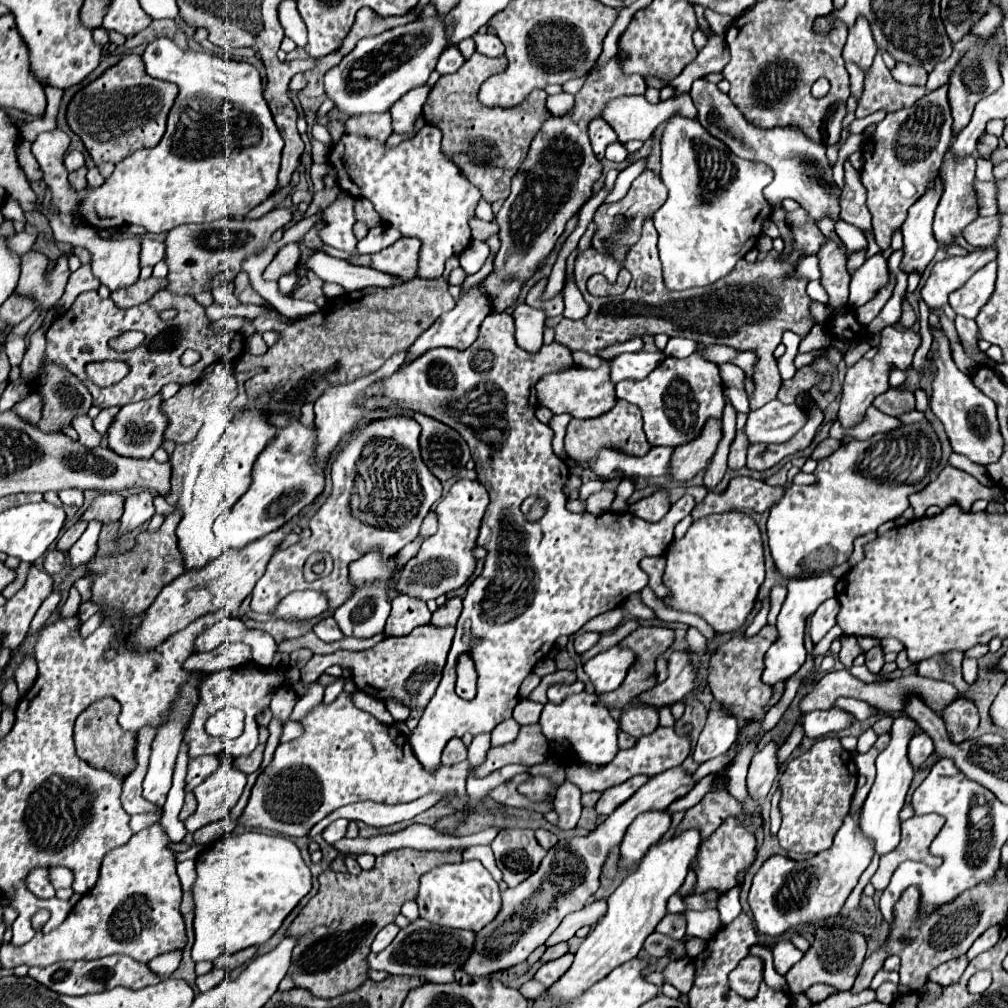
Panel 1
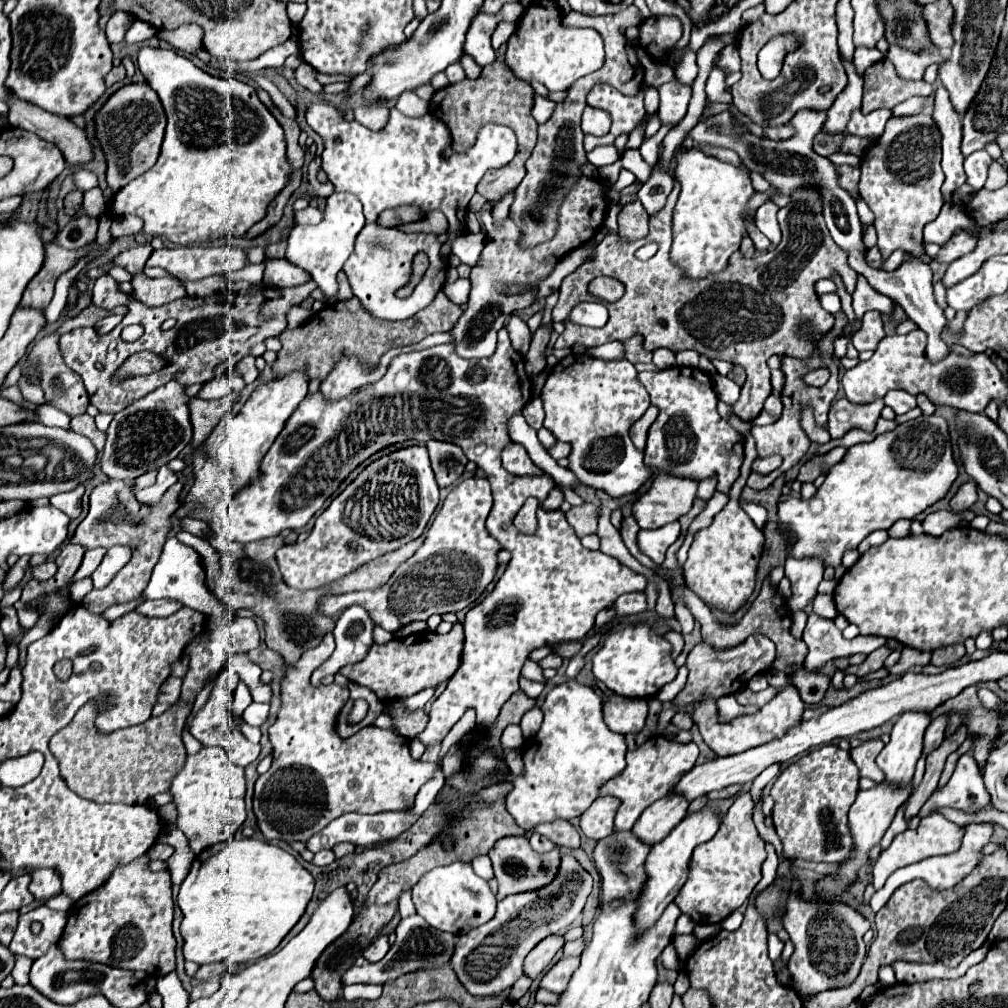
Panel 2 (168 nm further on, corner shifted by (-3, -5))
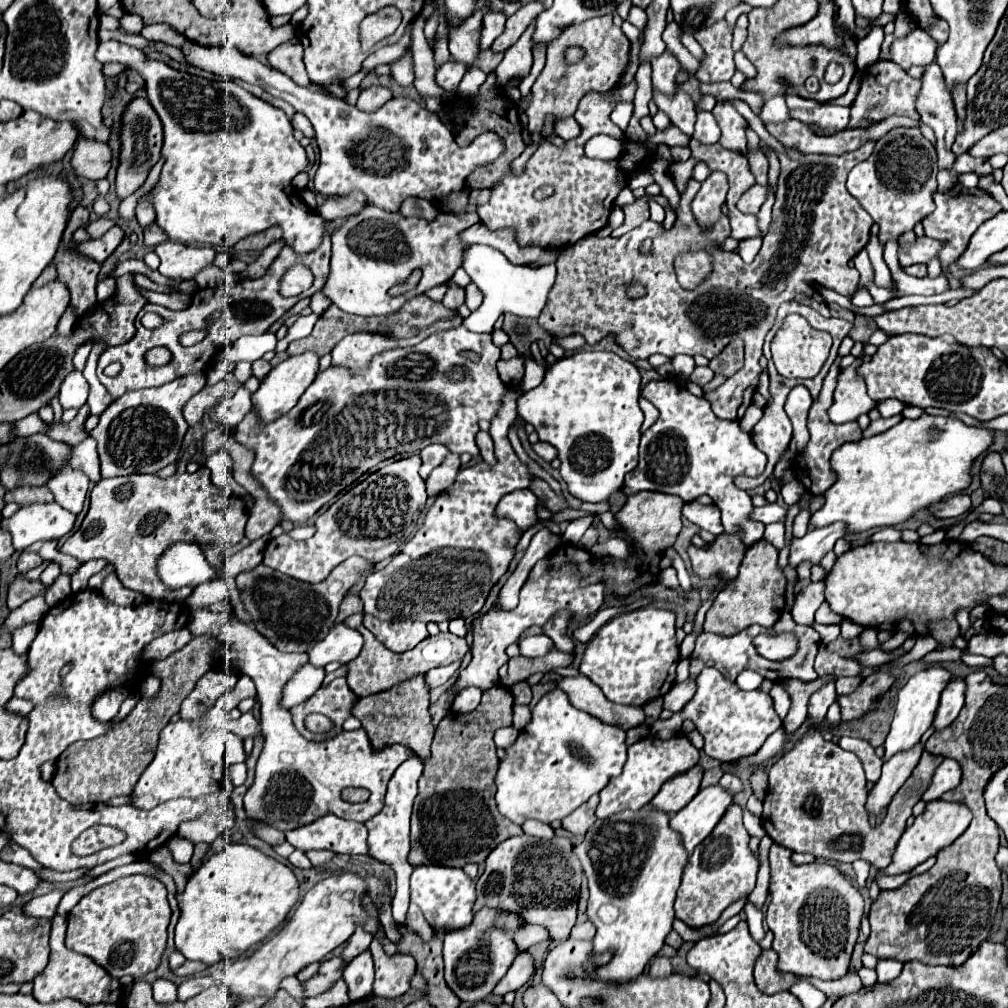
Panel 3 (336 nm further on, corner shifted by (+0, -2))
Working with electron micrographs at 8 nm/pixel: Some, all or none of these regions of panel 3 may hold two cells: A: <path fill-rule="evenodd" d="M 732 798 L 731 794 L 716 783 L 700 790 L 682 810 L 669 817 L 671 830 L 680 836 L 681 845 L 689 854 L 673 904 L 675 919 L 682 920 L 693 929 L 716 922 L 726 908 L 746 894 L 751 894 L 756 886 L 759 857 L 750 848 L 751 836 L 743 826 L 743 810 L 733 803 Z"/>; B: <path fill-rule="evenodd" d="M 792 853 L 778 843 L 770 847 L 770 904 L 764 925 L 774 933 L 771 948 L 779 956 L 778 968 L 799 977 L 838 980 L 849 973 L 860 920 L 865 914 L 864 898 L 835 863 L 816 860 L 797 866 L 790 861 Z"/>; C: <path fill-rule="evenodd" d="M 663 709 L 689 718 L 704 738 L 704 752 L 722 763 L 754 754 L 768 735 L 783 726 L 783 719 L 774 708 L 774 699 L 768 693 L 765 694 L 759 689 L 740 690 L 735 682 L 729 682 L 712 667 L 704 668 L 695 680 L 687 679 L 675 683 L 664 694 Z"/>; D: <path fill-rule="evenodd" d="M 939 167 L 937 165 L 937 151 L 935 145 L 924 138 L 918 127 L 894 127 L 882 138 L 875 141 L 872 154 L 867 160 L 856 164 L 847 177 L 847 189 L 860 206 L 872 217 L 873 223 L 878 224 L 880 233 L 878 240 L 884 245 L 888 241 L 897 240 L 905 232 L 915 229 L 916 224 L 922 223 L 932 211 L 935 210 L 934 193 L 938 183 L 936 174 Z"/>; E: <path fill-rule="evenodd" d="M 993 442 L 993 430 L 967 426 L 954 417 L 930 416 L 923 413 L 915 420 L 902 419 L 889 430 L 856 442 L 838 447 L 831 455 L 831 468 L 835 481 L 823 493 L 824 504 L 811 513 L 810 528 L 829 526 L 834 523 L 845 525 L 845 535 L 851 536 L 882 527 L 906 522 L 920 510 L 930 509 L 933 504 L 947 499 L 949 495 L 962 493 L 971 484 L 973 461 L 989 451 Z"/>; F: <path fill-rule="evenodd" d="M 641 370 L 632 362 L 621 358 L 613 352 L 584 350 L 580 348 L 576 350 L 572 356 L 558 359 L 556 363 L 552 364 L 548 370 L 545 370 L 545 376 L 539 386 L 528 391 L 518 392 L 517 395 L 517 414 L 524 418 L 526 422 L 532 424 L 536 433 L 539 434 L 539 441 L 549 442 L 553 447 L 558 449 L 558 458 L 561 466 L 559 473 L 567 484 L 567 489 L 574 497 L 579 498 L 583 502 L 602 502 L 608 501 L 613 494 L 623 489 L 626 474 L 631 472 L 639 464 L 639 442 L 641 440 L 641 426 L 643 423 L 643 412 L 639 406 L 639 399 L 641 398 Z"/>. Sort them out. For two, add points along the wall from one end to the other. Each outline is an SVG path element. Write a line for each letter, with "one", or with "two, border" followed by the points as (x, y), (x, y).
A: two, border (732, 802), (711, 832), (689, 855)
B: one
C: two, border (694, 680), (696, 688), (693, 695), (676, 712)
D: one
E: one
F: one

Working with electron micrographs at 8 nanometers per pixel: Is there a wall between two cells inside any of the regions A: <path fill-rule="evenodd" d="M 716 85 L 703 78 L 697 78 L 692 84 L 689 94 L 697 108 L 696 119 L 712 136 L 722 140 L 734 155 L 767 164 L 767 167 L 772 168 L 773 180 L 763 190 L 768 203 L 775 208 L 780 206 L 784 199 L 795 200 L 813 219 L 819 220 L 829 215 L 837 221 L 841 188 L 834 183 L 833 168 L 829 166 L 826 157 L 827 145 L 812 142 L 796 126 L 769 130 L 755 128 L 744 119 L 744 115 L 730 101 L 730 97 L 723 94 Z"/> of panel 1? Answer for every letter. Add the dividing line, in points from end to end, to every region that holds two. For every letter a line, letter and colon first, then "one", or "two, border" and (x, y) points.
A: one

